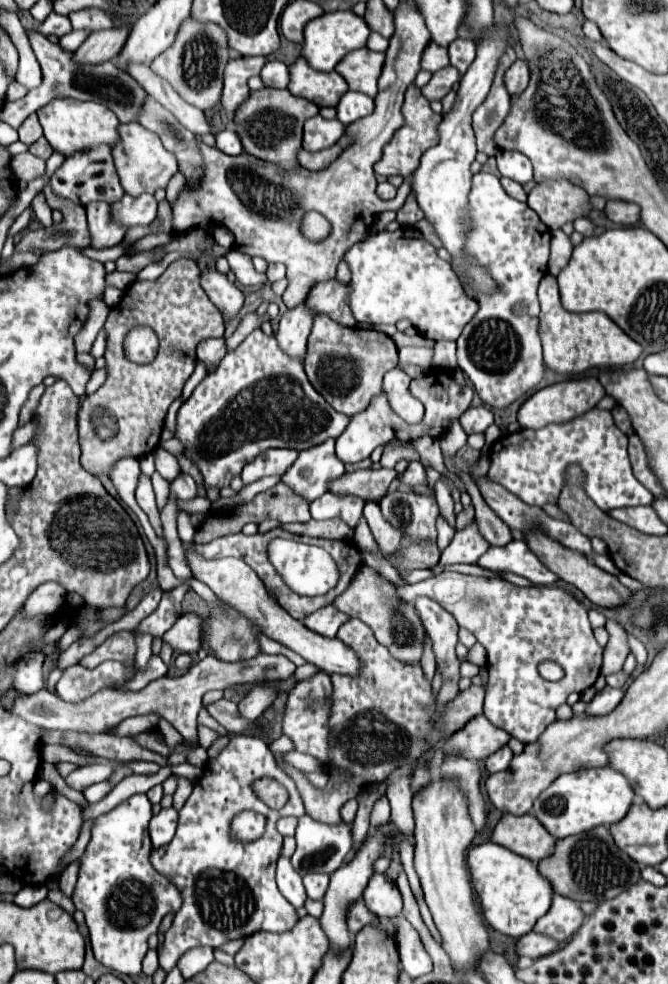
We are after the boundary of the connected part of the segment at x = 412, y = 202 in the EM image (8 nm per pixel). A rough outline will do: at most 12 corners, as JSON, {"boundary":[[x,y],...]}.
{"boundary":[[411,193],[397,211],[399,225],[415,225],[423,211]]}

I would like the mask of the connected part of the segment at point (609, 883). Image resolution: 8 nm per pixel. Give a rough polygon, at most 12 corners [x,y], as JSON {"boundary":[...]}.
{"boundary":[[607,827],[557,839],[537,871],[579,903],[641,877]]}

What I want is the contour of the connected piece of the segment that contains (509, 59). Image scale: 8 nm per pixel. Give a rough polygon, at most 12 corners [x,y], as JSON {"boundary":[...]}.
{"boundary":[[507,47],[491,91],[473,113],[477,149],[497,153],[493,135],[511,107],[503,75],[517,59]]}

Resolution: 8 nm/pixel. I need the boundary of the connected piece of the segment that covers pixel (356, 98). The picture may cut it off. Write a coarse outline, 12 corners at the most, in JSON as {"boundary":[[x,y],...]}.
{"boundary":[[347,91],[337,103],[337,119],[343,125],[371,115],[371,97]]}

